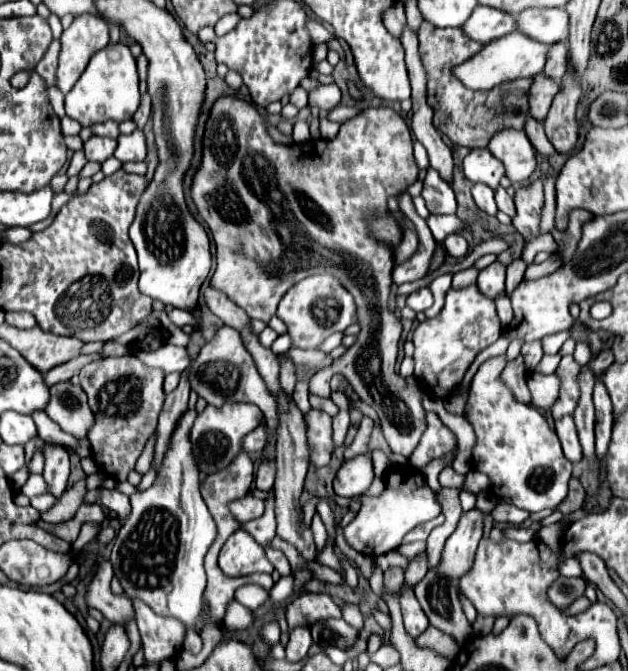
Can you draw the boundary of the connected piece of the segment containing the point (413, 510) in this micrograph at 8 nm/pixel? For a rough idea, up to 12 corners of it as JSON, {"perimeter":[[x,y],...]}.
{"perimeter":[[392,465],[380,497],[344,537],[366,557],[398,549],[408,531],[440,515],[412,465]]}

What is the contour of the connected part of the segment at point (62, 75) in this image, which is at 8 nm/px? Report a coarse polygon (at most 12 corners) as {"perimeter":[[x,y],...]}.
{"perimeter":[[76,17],[64,29],[56,87],[66,95],[90,57],[108,45],[108,25]]}

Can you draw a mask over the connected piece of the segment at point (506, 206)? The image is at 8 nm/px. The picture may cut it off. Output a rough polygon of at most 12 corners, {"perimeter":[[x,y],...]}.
{"perimeter":[[504,187],[496,189],[498,209],[514,215],[514,201]]}

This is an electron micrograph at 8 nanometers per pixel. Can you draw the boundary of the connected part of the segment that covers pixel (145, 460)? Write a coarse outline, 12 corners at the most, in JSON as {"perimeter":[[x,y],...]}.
{"perimeter":[[150,437],[142,457],[136,461],[136,471],[146,475],[150,471],[150,453],[154,437]]}

